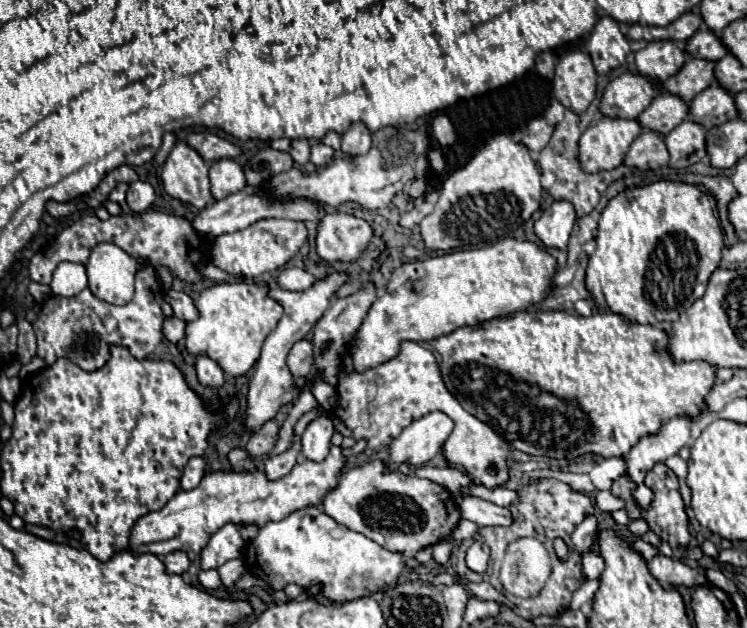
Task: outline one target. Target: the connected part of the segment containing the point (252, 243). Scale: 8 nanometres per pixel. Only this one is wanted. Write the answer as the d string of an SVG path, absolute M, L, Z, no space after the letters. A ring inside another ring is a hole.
M268 218L258 220L250 224L244 230L238 230L234 234L222 234L212 242L210 260L220 270L240 276L244 280L252 280L256 276L262 276L264 272L272 272L276 268L282 268L306 242L306 226L304 222L296 220L280 220L280 218ZM216 244L216 250L214 250Z

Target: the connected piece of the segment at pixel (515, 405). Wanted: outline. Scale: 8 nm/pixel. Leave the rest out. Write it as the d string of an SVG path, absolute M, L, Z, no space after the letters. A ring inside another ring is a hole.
M522 310L514 312L508 316L492 318L482 322L482 326L464 326L458 328L446 336L440 336L432 340L434 350L442 356L442 378L446 382L446 388L454 394L454 398L462 404L464 410L468 410L472 416L478 420L486 422L488 426L494 428L502 438L506 438L516 450L532 454L532 456L548 456L556 460L574 460L584 454L598 454L602 458L612 458L612 456L624 456L630 452L630 448L646 434L656 434L662 424L666 424L672 418L686 416L686 418L696 418L700 412L706 408L706 394L716 382L716 366L710 362L684 362L676 364L668 352L668 334L656 326L642 326L642 324L632 324L620 314L608 314L608 312L596 312L594 316L582 318L574 316L568 312L538 312L538 310Z

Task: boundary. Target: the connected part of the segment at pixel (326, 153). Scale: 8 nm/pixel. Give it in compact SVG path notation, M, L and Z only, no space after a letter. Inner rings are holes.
M316 142L316 144L312 146L312 162L314 162L316 166L330 164L332 158L334 158L334 150L332 150L330 146L326 146L326 144L322 144L322 142Z

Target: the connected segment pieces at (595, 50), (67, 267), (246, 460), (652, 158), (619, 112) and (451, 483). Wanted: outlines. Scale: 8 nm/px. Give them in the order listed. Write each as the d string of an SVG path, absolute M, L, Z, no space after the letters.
M600 18L590 32L584 50L590 54L596 74L606 74L626 62L630 54L628 38L622 34L620 24L612 18Z
M60 262L50 284L52 292L60 296L76 296L76 292L84 290L86 286L88 278L84 264L72 264L72 262Z
M232 448L228 452L228 460L232 464L232 470L236 470L236 472L244 472L244 470L254 470L256 468L252 456L244 448Z
M644 130L624 158L624 166L640 170L654 170L664 164L668 164L668 150L664 148L664 140L652 130Z
M626 72L614 78L600 100L600 112L608 118L634 120L658 96L654 84L640 74Z
M403 463L397 470L406 475L416 475L419 478L425 478L432 482L436 482L448 488L452 493L473 484L473 481L471 482L467 474L463 474L459 469L452 466L447 466L445 468L421 466L418 467L417 472L415 472L410 465L408 466L407 463Z

